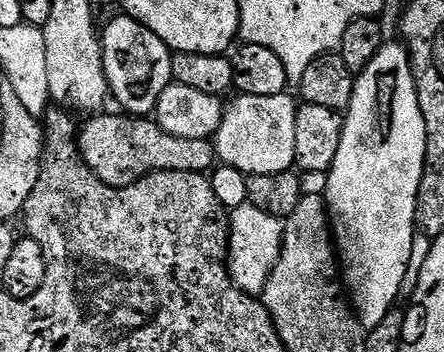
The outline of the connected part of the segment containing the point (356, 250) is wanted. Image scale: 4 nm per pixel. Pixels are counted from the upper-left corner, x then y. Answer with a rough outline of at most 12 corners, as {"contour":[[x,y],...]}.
{"contour":[[404,44],[356,74],[323,194],[361,326],[415,256],[427,123]]}

